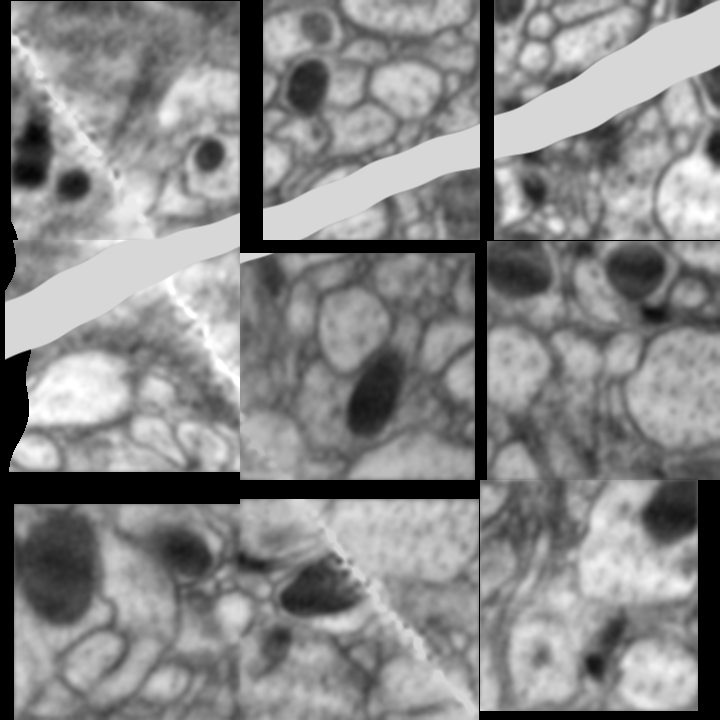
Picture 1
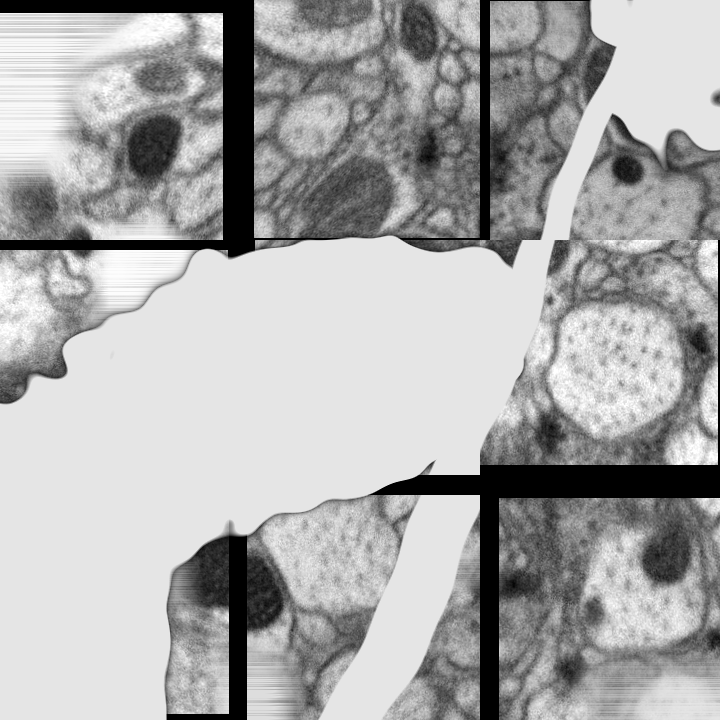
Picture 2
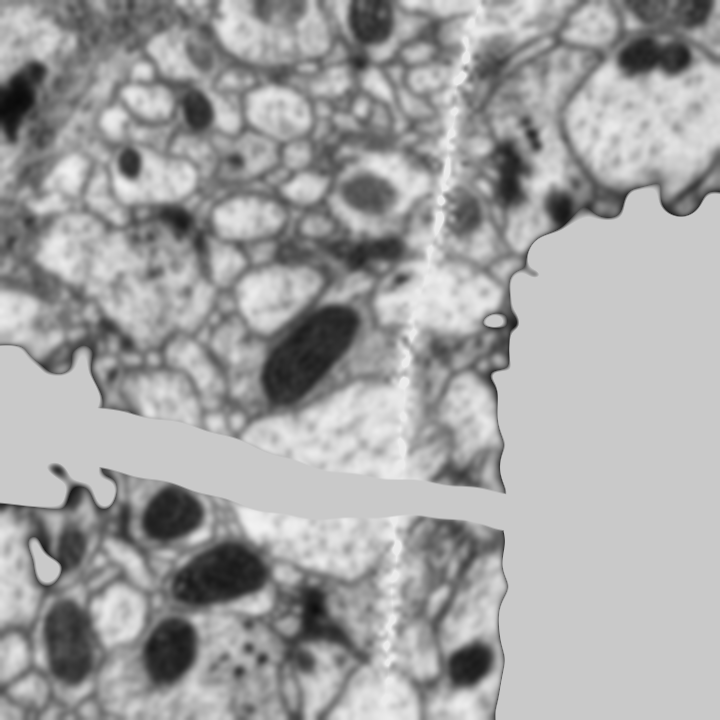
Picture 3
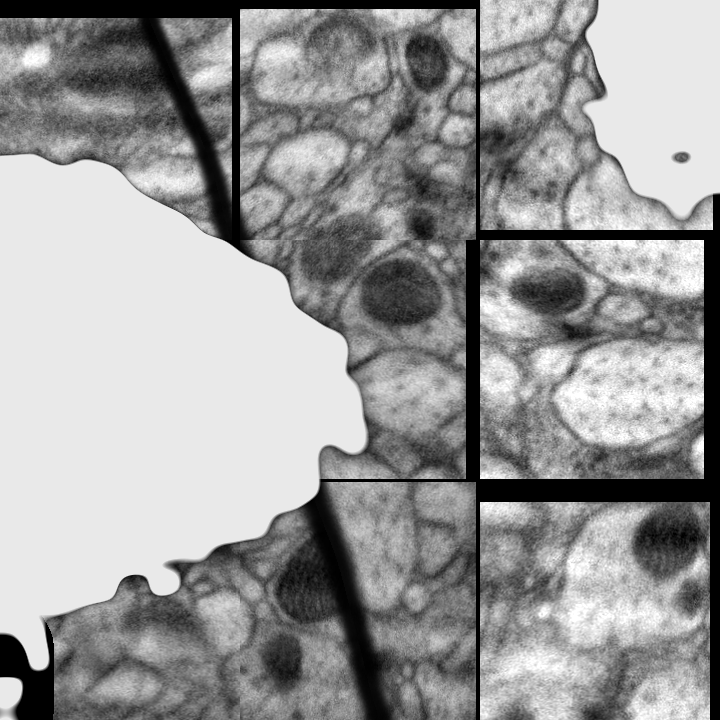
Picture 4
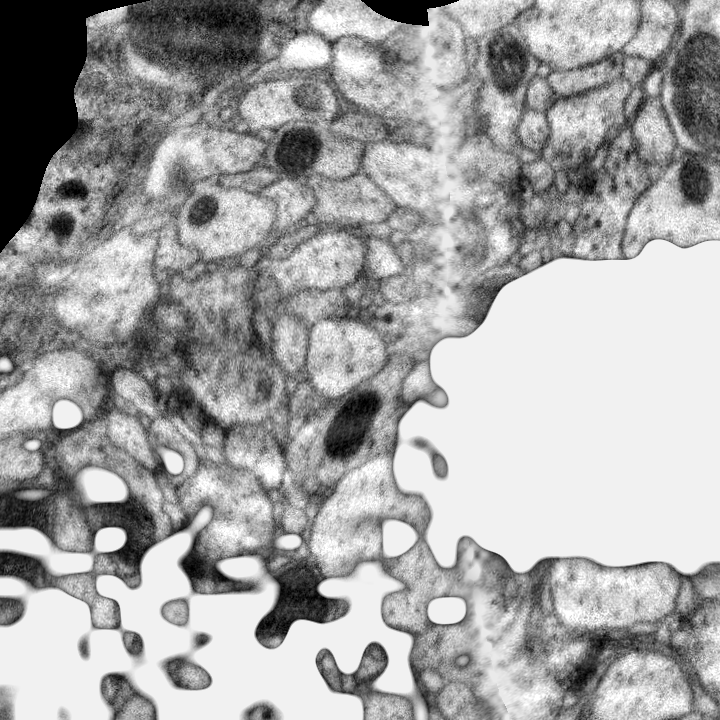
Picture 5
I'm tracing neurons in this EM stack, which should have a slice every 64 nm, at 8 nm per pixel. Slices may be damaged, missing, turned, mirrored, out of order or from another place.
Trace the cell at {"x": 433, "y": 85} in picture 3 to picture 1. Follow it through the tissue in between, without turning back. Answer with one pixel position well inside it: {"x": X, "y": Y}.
{"x": 535, "y": 56}

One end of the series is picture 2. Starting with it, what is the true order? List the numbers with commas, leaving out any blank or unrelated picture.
2, 5, 1, 4, 3

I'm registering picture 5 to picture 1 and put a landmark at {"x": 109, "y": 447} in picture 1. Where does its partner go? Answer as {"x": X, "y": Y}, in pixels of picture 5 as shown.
{"x": 87, "y": 450}

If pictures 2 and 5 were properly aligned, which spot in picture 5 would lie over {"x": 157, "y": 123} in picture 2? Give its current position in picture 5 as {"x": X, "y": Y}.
{"x": 303, "y": 134}

